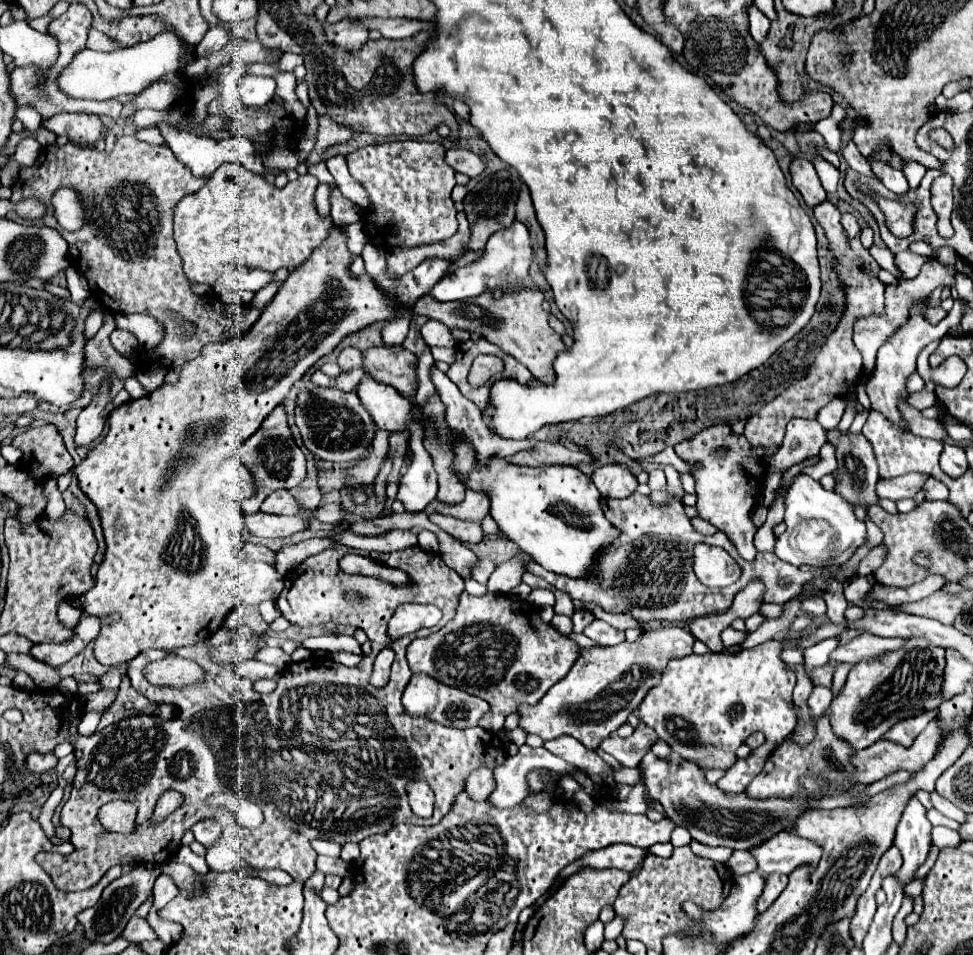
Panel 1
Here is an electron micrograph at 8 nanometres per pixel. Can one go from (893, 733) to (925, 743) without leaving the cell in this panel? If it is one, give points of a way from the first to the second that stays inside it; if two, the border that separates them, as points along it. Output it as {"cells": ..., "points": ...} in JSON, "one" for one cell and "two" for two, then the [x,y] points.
{"cells":"two","points":[[883,738],[900,743],[900,746],[911,746],[911,743],[927,727],[931,719],[934,719],[937,715]]}

